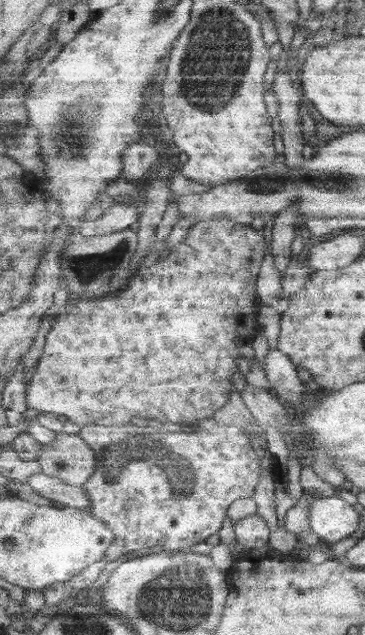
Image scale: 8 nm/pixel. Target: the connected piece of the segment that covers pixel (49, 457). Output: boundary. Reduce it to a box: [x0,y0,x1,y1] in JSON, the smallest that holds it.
[39,433,98,487]

